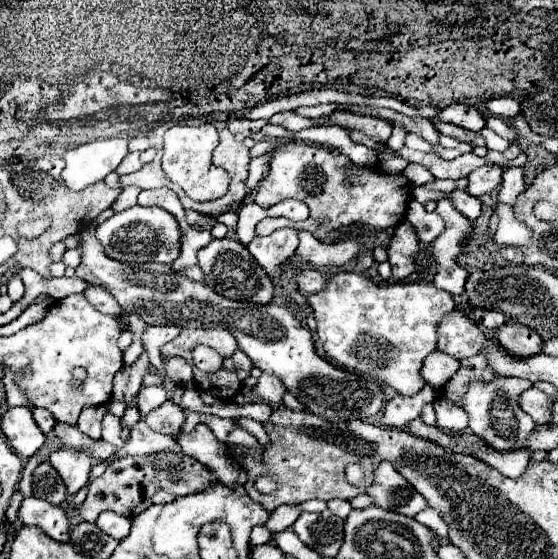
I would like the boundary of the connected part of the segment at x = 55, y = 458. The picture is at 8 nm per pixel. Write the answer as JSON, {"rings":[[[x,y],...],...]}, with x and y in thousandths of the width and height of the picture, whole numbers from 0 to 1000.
{"rings":[[[109,801],[91,812],[88,819],[91,834],[106,844],[120,869],[120,884],[138,884],[149,869],[156,869],[156,855],[163,844],[163,819],[142,805],[131,801]]]}

